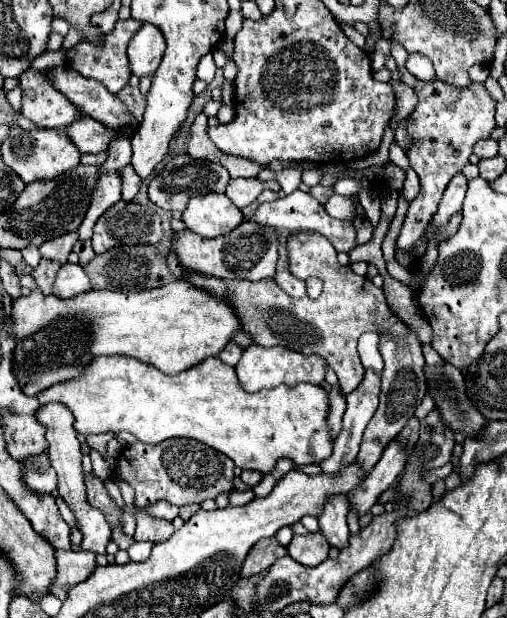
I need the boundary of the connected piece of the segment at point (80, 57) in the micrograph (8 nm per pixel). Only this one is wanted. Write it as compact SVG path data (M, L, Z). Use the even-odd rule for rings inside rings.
M129 18L129 20L117 20L115 28L109 34L105 34L103 44L79 42L77 46L73 46L67 52L67 64L73 70L77 70L81 76L93 78L93 80L99 80L101 84L105 84L105 88L111 94L117 94L129 82L129 78L131 78L131 70L129 70L129 62L127 62L127 44L139 32L139 28L141 28L139 20L133 20L133 18Z

